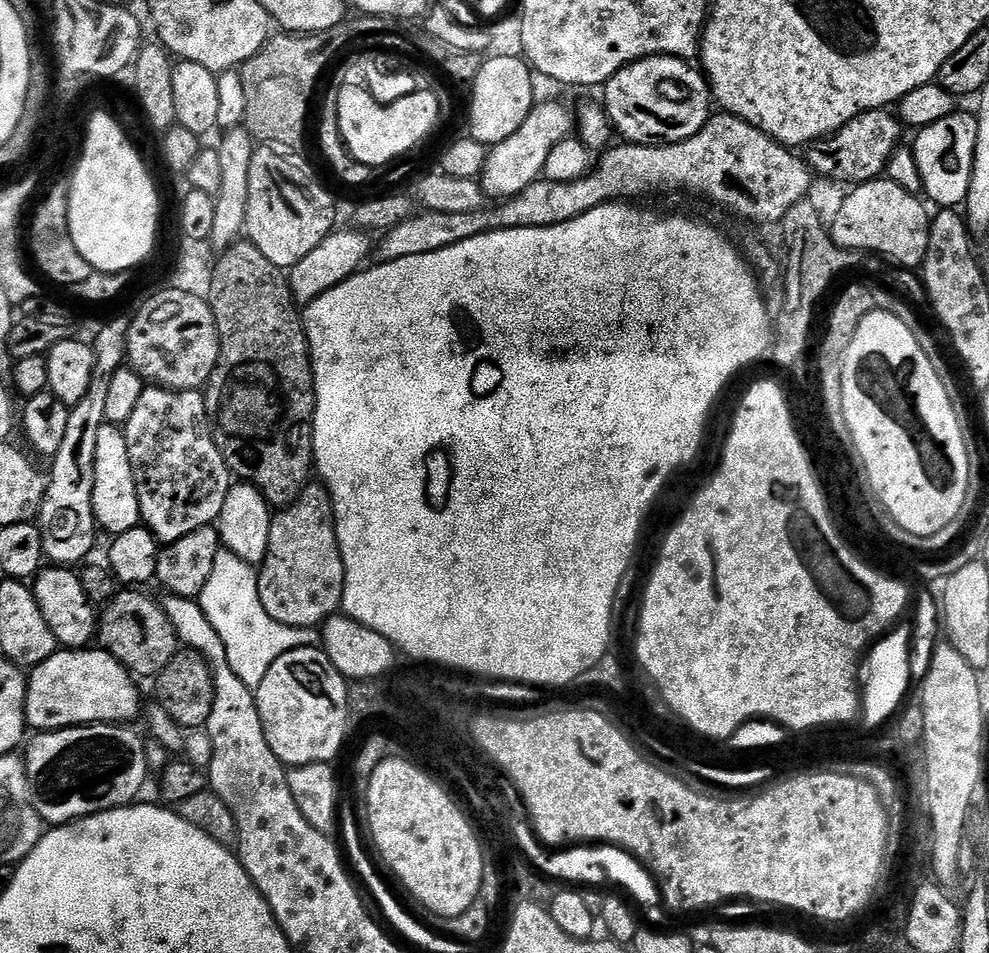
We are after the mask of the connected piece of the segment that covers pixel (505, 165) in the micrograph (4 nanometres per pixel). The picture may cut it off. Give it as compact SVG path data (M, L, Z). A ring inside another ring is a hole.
M548 100L545 104L537 103L530 110L526 122L522 122L522 126L518 126L518 130L514 130L514 134L510 134L510 138L491 145L488 160L484 163L484 171L478 177L485 197L517 196L519 192L526 190L526 186L541 179L546 166L546 158L550 158L550 150L554 150L554 146L558 146L558 142L569 139L573 132L573 109L568 109L566 105L559 104L556 100Z

